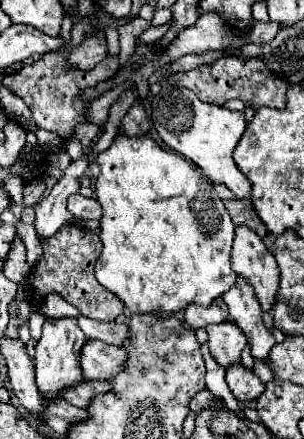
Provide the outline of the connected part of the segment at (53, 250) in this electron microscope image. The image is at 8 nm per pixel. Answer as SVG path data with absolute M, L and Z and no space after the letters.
M66 224L52 238L46 238L42 242L42 248L42 260L28 274L32 302L40 302L48 292L58 292L66 302L74 304L80 314L94 320L108 322L124 312L124 304L110 290L100 286L94 276L94 264L102 250L98 230L86 230L78 224Z

